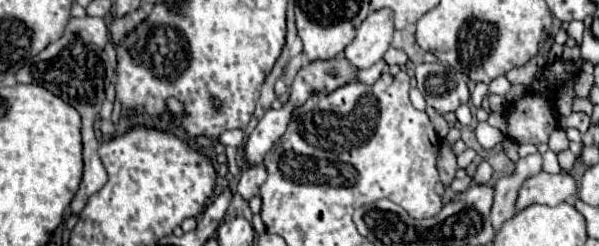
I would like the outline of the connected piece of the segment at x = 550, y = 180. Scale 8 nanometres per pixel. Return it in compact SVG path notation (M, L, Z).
M563 171L559 175L551 175L551 173L537 173L535 177L529 177L521 189L519 189L519 197L515 203L517 211L523 211L525 207L533 205L533 203L543 203L543 205L559 205L565 199L569 199L571 195L577 193L575 187L575 179Z

